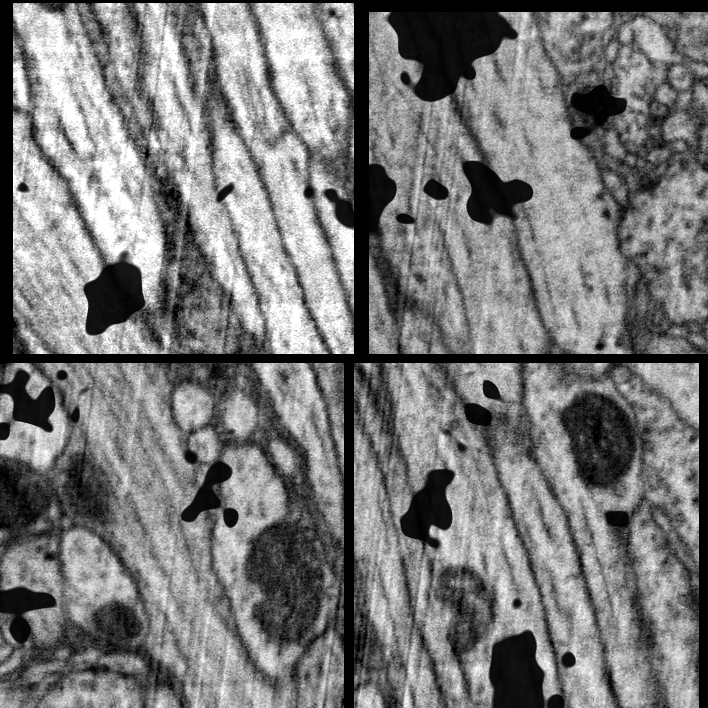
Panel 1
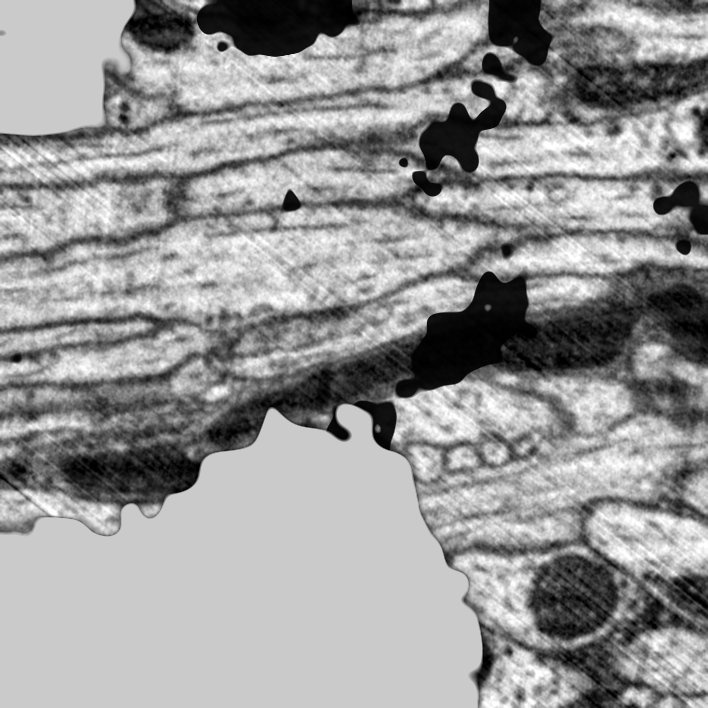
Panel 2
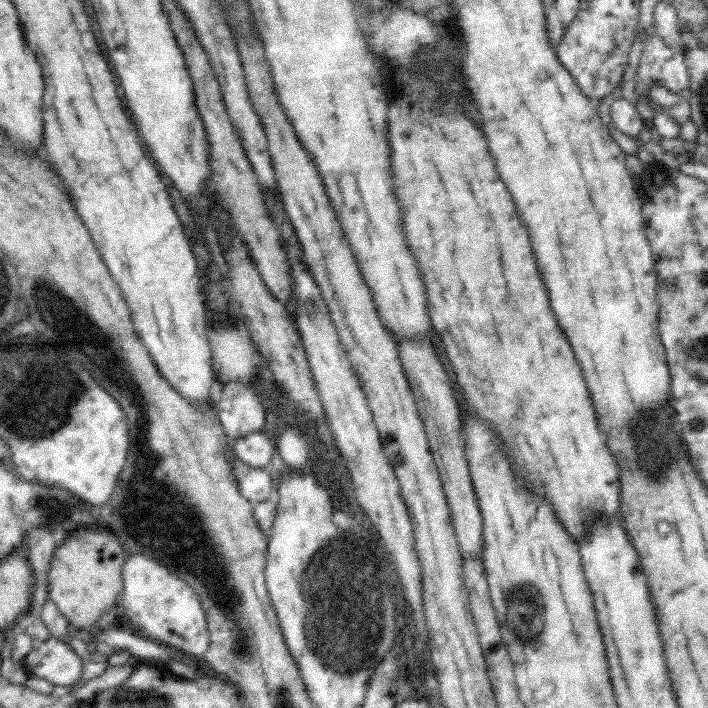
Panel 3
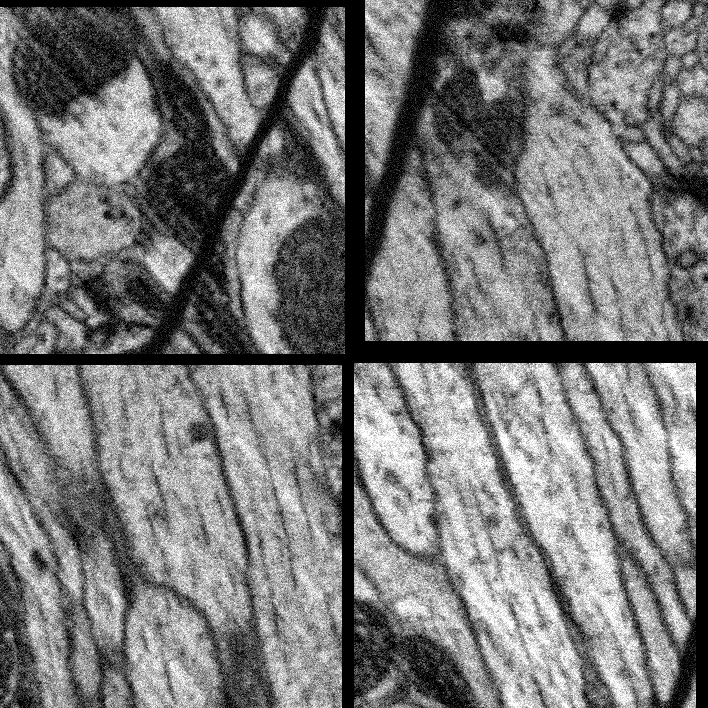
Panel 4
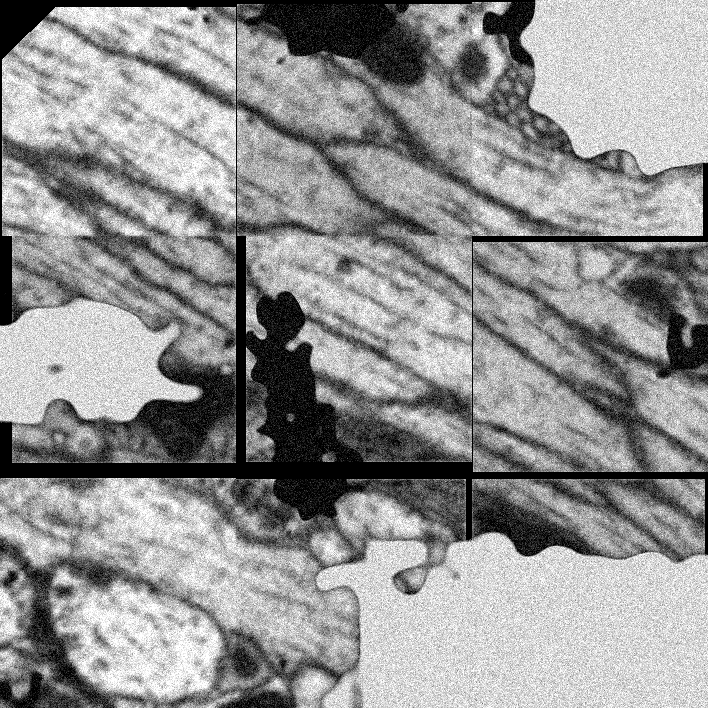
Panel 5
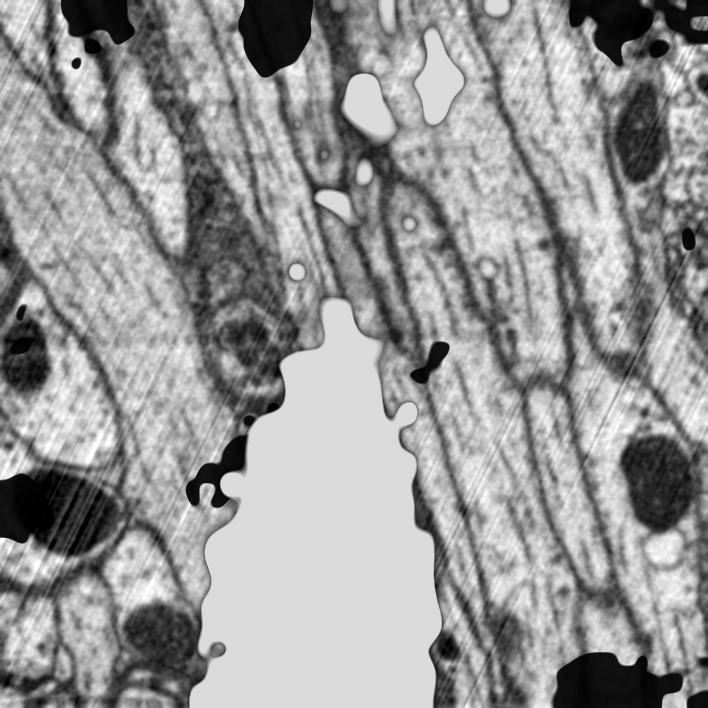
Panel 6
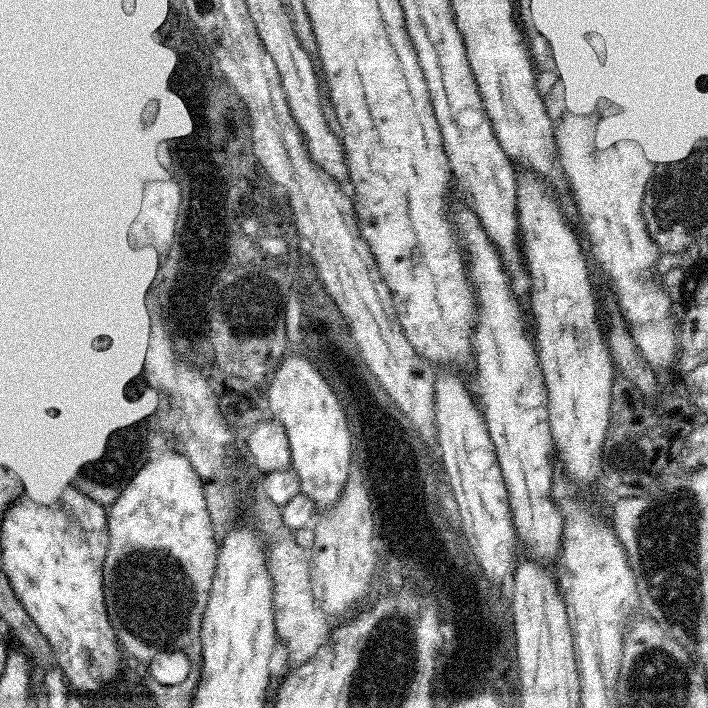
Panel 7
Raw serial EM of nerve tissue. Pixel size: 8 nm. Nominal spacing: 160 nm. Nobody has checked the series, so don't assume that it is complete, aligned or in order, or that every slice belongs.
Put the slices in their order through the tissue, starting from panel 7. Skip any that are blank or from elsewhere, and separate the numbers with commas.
7, 2, 5, 6, 1, 3, 4

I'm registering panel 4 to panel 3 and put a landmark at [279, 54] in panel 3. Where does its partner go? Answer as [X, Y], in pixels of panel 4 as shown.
[677, 441]

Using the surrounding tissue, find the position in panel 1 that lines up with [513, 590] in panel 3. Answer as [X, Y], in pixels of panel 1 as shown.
[456, 589]

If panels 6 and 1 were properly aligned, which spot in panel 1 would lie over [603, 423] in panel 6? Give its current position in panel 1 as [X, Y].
[543, 377]

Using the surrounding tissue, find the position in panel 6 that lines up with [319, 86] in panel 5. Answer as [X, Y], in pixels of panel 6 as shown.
[562, 94]

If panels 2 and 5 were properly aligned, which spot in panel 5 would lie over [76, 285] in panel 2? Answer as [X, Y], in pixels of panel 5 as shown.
[163, 206]

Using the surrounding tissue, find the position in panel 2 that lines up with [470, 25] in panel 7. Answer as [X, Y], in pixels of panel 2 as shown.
[53, 178]

